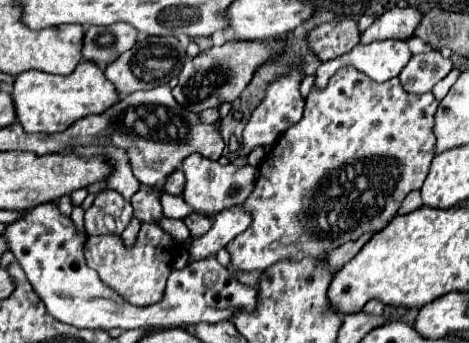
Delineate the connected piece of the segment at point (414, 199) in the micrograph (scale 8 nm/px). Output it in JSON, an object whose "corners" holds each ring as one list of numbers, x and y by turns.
{"corners":[[410,192,410,196,406,196,406,198,404,198,404,202,402,202,402,206,400,206,398,214,408,214,408,212,412,212,412,210,420,208,420,206,422,206,420,192]]}

